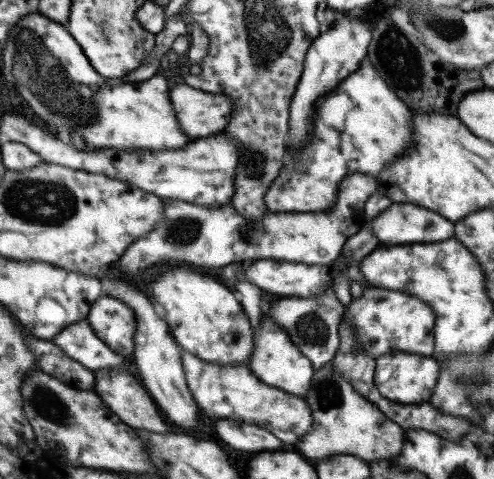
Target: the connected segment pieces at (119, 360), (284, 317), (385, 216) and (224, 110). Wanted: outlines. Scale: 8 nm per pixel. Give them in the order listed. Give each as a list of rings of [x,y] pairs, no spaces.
[[[88,318],[81,320],[81,322],[75,322],[75,324],[71,324],[71,326],[67,326],[63,332],[59,332],[59,334],[53,338],[53,341],[67,353],[67,356],[79,361],[83,366],[86,366],[94,372],[97,370],[113,370],[113,368],[119,370],[119,368],[127,367],[129,369],[127,360],[132,364],[131,359],[119,355],[106,341],[99,338],[98,333],[95,332],[94,328],[91,328]]]
[[[332,286],[325,288],[325,292],[321,292],[313,298],[301,298],[301,296],[269,296],[269,298],[271,300],[281,298],[277,302],[269,303],[271,305],[269,315],[273,317],[273,321],[277,321],[289,333],[291,340],[309,358],[313,368],[330,362],[338,349],[338,324],[343,322],[341,316],[345,312],[345,305],[337,300]]]
[[[392,203],[379,216],[371,219],[371,232],[375,234],[379,246],[399,246],[405,244],[434,243],[454,236],[454,223],[443,216],[425,210],[423,206],[410,203]]]
[[[186,83],[171,92],[179,125],[191,137],[202,139],[225,131],[233,120],[233,99],[223,93],[211,93]]]

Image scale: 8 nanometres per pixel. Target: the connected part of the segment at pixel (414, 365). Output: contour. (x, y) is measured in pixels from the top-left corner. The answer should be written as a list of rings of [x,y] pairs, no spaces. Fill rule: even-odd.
[[[387,351],[375,357],[373,382],[381,396],[397,404],[423,403],[432,396],[438,379],[439,365],[430,355],[411,354],[403,351]]]

